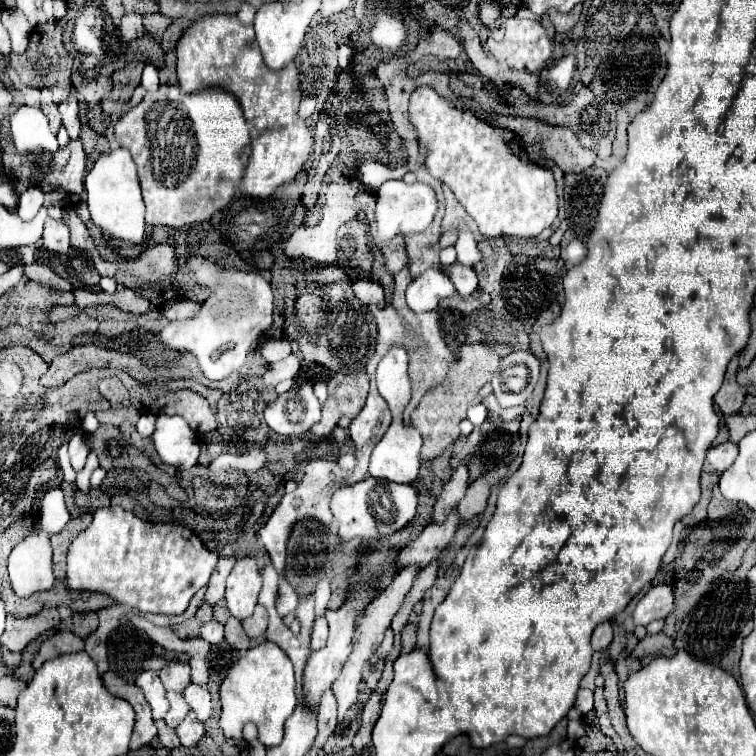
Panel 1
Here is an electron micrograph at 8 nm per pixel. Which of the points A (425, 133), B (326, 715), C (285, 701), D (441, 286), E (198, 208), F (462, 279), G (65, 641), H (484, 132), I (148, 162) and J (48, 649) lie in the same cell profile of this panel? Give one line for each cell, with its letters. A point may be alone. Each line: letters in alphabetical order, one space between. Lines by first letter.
A H
B
C
D
E I
F
G J

